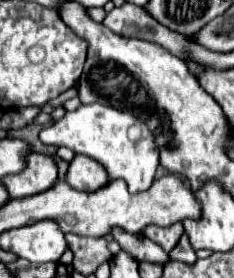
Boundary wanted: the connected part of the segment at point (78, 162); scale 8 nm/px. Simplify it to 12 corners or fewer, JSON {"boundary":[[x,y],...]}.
{"boundary":[[77,154],[69,164],[67,184],[95,192],[111,182],[93,158]]}

